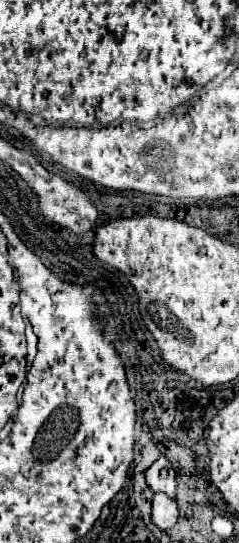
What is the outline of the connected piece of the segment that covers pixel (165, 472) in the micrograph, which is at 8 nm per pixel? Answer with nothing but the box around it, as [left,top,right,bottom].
[145,456,177,498]

